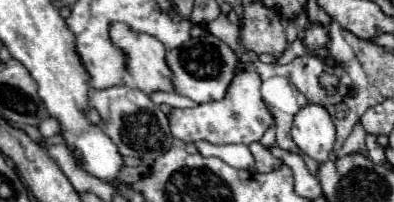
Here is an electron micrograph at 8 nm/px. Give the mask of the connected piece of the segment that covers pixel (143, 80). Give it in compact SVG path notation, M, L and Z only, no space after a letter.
M114 23L110 27L110 35L112 41L126 53L128 73L132 77L130 83L136 89L148 95L156 91L174 93L172 71L166 63L166 49L156 37L128 31L124 23Z

